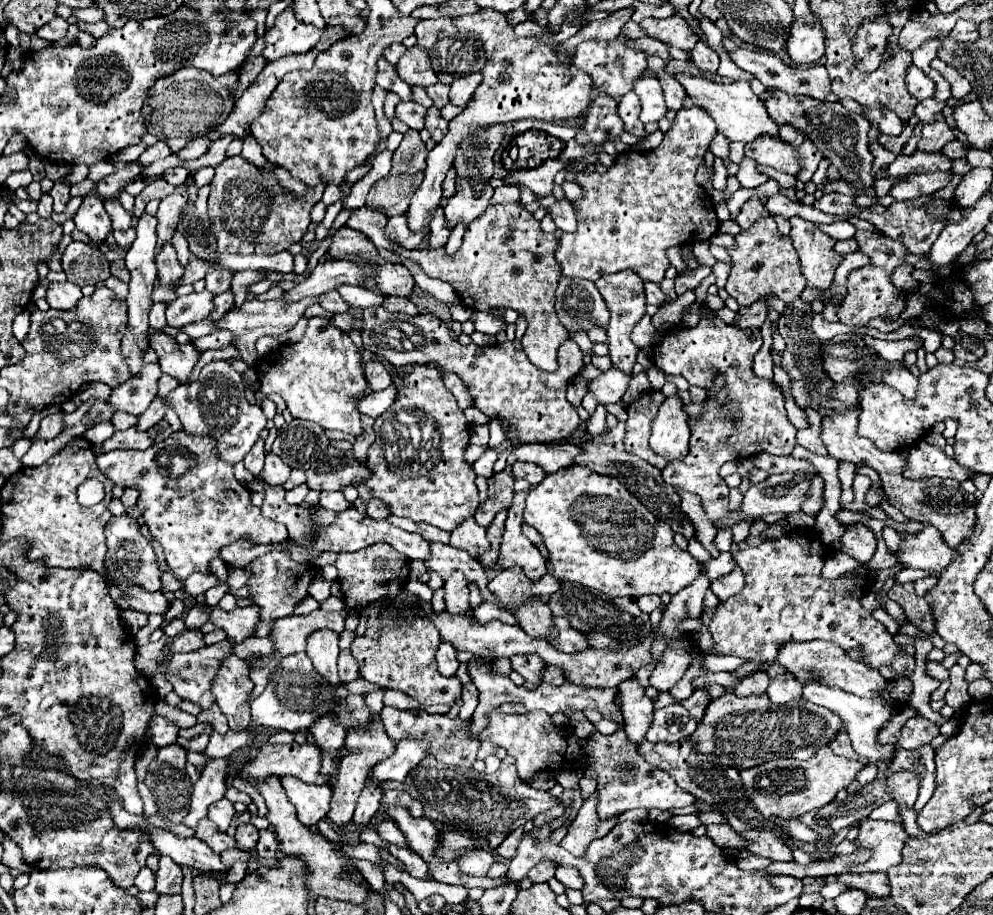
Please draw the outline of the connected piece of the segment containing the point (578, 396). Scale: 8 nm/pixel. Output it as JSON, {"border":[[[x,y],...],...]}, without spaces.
{"border":[[[576,376],[572,380],[572,384],[568,386],[568,400],[570,400],[570,404],[580,406],[580,402],[582,402],[582,398],[586,394],[586,388],[588,388],[588,380],[582,378],[582,376]]]}

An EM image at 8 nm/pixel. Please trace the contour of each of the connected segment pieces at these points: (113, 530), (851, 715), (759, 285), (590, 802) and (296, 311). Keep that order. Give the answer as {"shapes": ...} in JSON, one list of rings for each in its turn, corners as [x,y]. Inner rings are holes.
{"shapes":[[[[128,514],[112,518],[106,526],[106,542],[108,542],[106,570],[110,572],[112,582],[120,588],[122,594],[132,586],[140,586],[146,592],[156,592],[162,588],[156,554],[152,546],[146,542],[146,538],[140,534],[140,524],[134,518],[130,518]]],[[[808,680],[804,684],[804,698],[808,702],[812,702],[812,704],[818,704],[818,706],[824,706],[824,708],[832,710],[834,714],[838,714],[846,722],[844,728],[846,728],[846,732],[848,732],[848,736],[852,740],[854,750],[860,756],[866,756],[870,762],[892,760],[894,746],[882,746],[882,744],[878,744],[878,738],[876,738],[876,730],[892,716],[892,706],[884,698],[880,698],[880,696],[862,698],[862,696],[856,696],[856,694],[848,694],[842,688],[822,686],[818,680]]],[[[772,216],[758,218],[748,230],[740,230],[740,234],[736,234],[734,240],[736,244],[732,248],[726,248],[732,256],[732,272],[728,276],[726,290],[732,298],[742,298],[742,306],[750,306],[752,302],[760,300],[760,296],[770,294],[790,304],[794,296],[802,294],[802,290],[806,288],[806,278],[802,276],[798,252],[792,246],[790,236],[778,232]]],[[[598,790],[588,800],[584,800],[576,820],[572,822],[572,826],[568,830],[568,836],[560,842],[560,846],[566,848],[568,852],[572,852],[574,856],[582,856],[582,852],[586,850],[586,846],[592,840],[606,836],[618,824],[618,818],[620,818],[618,814],[608,820],[598,818],[596,806],[598,806]]],[[[320,296],[302,298],[302,300],[290,302],[290,304],[288,304],[284,298],[280,298],[280,300],[266,300],[266,302],[250,300],[250,302],[244,302],[244,306],[242,306],[240,310],[238,310],[238,308],[230,310],[230,312],[226,314],[226,318],[222,318],[222,320],[216,322],[216,326],[218,326],[218,328],[226,328],[226,330],[234,332],[234,336],[238,336],[236,348],[240,350],[242,360],[244,360],[246,364],[254,366],[254,364],[256,364],[256,348],[254,348],[256,340],[258,340],[260,336],[280,336],[280,334],[288,332],[288,330],[298,322],[298,318],[302,318],[304,310],[310,308],[310,306],[314,306],[314,304],[318,304],[318,302],[320,302]]]]}

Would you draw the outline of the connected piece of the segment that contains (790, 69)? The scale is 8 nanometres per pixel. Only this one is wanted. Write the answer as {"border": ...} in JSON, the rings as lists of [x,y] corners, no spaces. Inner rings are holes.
{"border":[[[738,48],[734,52],[728,52],[732,62],[736,62],[740,68],[744,68],[746,72],[750,72],[752,76],[756,76],[764,86],[776,86],[788,94],[804,94],[804,96],[814,96],[816,100],[822,102],[834,102],[836,96],[830,92],[830,78],[828,78],[828,70],[824,64],[798,64],[798,66],[788,66],[786,62],[782,62],[782,58],[778,58],[772,52],[766,50],[746,50],[746,48]]]}

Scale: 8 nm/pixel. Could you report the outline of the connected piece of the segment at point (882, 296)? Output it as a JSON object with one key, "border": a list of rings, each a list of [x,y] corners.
{"border":[[[856,230],[854,238],[858,242],[858,250],[870,258],[870,264],[850,272],[850,276],[848,276],[848,296],[840,304],[836,316],[846,326],[864,328],[874,318],[888,320],[888,308],[890,308],[890,304],[894,304],[898,300],[898,294],[900,294],[898,288],[892,284],[890,274],[906,262],[908,250],[906,250],[906,246],[902,246],[902,242],[888,238],[878,230]]]}

